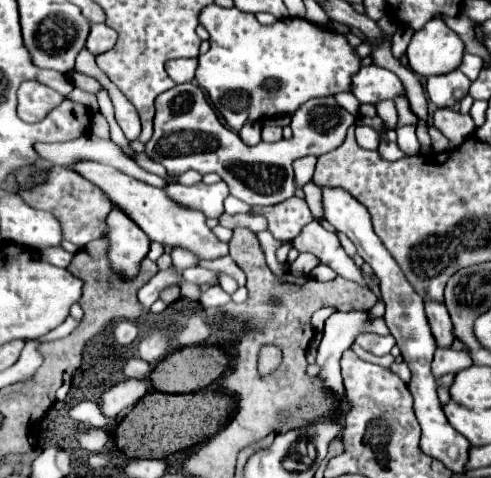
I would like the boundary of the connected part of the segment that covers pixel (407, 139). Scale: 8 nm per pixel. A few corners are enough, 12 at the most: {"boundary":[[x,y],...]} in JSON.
{"boundary":[[412,126],[398,128],[398,146],[408,154],[418,152]]}

